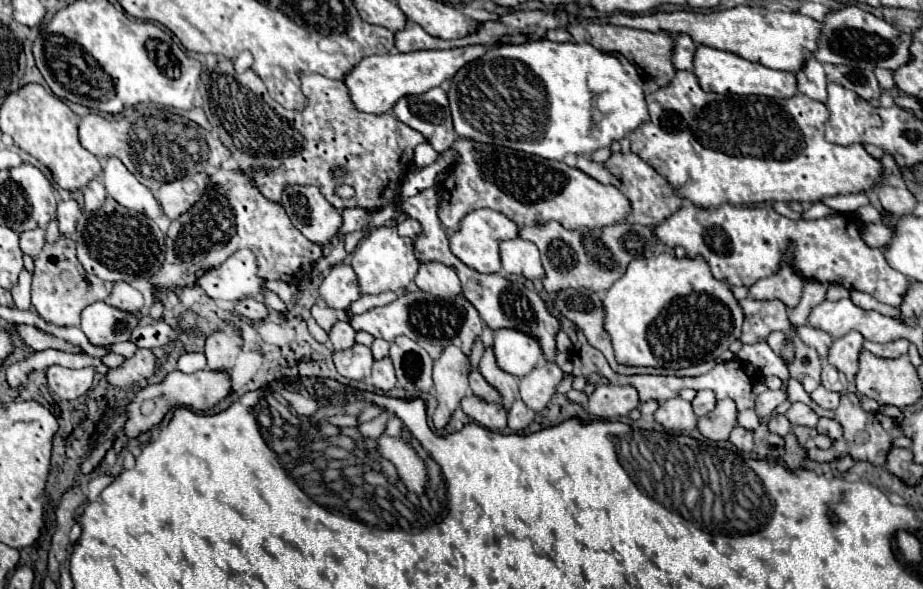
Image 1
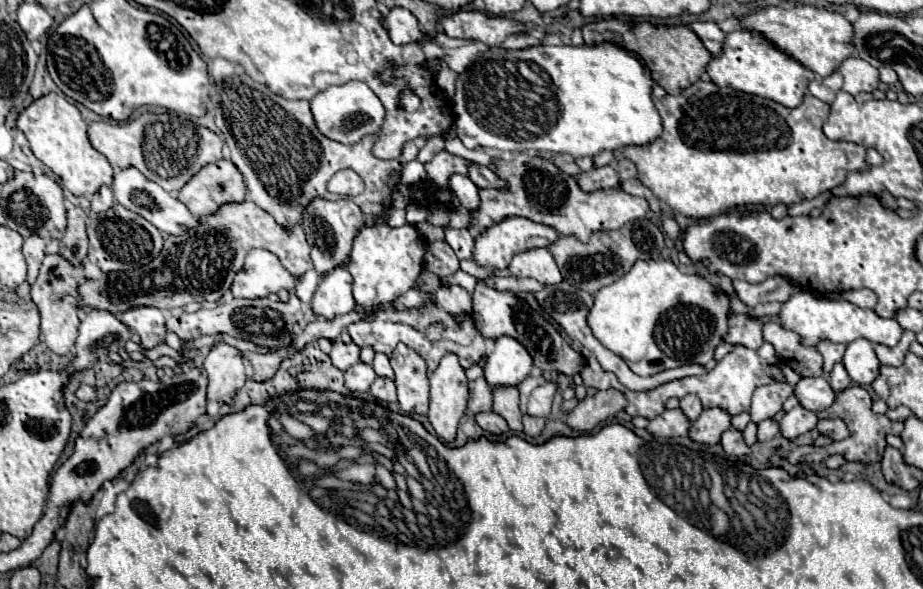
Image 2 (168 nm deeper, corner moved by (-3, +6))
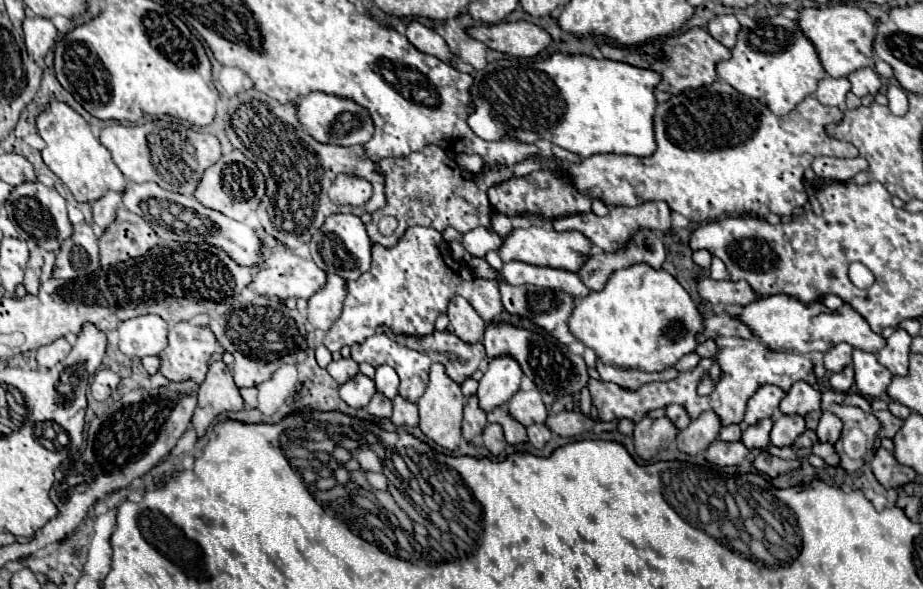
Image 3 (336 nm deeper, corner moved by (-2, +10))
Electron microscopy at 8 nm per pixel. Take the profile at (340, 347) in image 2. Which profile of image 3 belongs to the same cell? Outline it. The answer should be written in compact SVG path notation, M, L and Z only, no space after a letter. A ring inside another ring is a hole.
M341 358L341 360L333 360L333 362L327 366L327 372L331 374L331 378L333 378L337 384L345 384L345 382L351 380L353 376L357 376L359 366L357 366L357 362L355 362L353 358L349 358L349 360Z

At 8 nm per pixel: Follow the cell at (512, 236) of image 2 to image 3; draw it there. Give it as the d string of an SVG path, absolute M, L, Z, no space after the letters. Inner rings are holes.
M539 226L529 228L515 228L511 236L505 238L499 256L503 262L519 260L533 266L547 266L547 268L561 268L577 274L577 268L585 262L585 256L591 256L593 244L581 234L581 232L557 232L557 230L545 230Z

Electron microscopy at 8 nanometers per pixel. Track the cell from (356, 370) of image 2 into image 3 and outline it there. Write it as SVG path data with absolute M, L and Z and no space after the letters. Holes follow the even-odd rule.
M357 374L353 380L339 386L339 394L351 408L365 408L375 394L375 382L363 374Z

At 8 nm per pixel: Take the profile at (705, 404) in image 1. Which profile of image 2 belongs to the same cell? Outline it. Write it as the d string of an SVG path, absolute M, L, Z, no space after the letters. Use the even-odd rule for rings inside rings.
M688 394L688 396L684 396L680 400L680 408L694 422L700 416L700 412L702 412L702 402L700 402L700 398L696 394Z

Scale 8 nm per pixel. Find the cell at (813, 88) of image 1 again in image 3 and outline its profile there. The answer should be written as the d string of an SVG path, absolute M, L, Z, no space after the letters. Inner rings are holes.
M825 76L819 82L819 88L815 92L815 98L821 100L821 104L825 106L843 106L845 104L845 96L849 92L849 80L847 78L831 78Z

